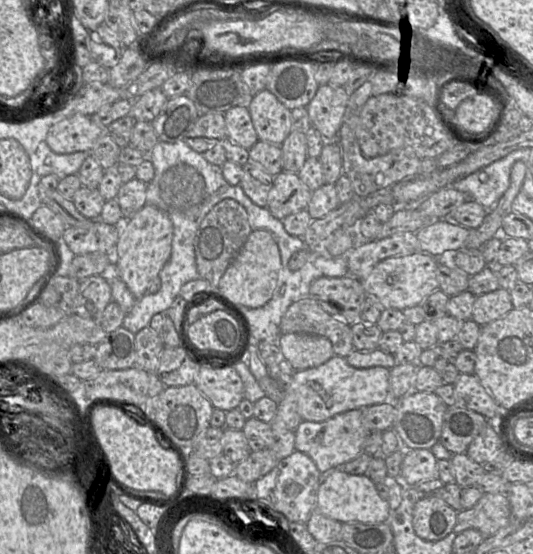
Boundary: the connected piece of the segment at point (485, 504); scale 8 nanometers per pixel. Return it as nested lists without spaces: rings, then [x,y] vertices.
[[[483,493],[472,508],[457,513],[453,531],[459,534],[467,529],[475,529],[488,537],[507,526],[511,519],[512,513],[506,494]]]

